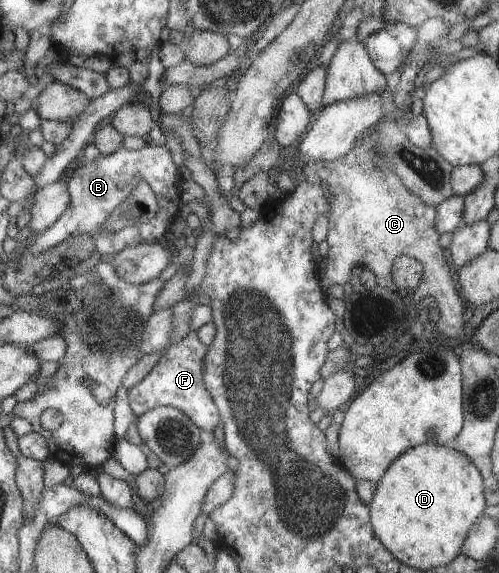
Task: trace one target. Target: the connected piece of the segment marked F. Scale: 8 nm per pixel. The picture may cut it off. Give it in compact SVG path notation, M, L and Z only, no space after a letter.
M195 330L181 343L170 347L153 372L130 390L133 411L141 417L154 408L176 406L188 414L201 429L214 432L222 422L222 415L216 399L205 383L205 357L208 357L209 349L211 346L201 341Z

